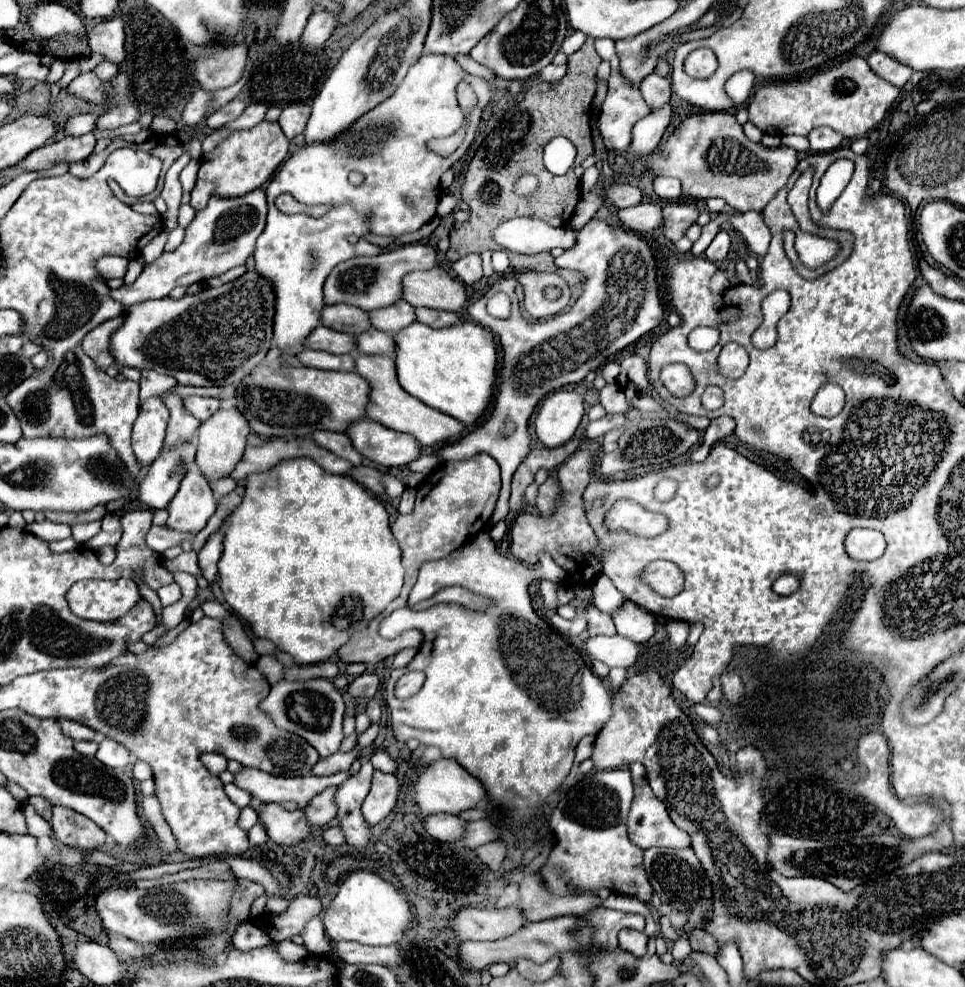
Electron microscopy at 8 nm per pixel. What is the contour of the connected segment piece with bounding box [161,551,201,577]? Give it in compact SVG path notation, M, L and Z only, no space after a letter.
M189 551L189 553L181 553L175 559L161 559L161 567L167 569L169 573L177 573L177 571L185 571L191 575L199 575L199 565L197 565L197 553Z

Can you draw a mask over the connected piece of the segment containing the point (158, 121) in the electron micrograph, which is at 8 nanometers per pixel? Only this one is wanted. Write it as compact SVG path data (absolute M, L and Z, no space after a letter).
M153 117L153 123L149 127L155 133L175 133L177 131L177 123L169 117Z

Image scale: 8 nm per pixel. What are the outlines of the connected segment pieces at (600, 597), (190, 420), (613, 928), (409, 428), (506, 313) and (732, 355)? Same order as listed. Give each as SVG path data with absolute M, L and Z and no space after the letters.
M601 575L595 583L593 583L593 601L595 601L595 607L601 609L603 613L607 615L613 615L623 603L625 603L625 597L615 589L615 585L605 577Z
M169 391L163 397L165 407L169 409L169 425L167 425L167 437L165 437L165 445L173 445L177 441L189 441L193 439L197 427L199 427L199 419L195 419L185 407L183 407L183 399Z
M595 909L585 915L585 919L595 927L595 943L597 947L615 949L617 947L617 933L623 927L633 927L643 931L645 917L637 913L623 913L613 909Z
M361 355L355 357L357 361L357 373L361 377L365 377L373 389L371 397L369 397L369 409L367 409L367 417L375 419L377 423L383 423L389 429L395 431L403 431L413 435L423 447L437 447L437 445L447 445L455 439L459 439L465 433L465 425L461 421L457 421L451 415L445 415L429 405L425 405L423 401L419 401L417 397L409 395L397 381L397 371L395 371L395 361L389 357L377 357L377 355Z
M502 293L493 296L487 302L487 311L494 317L506 319L511 315L511 302L509 297Z
M730 342L723 346L723 351L719 355L719 369L725 377L737 379L745 373L749 365L749 357L745 355L747 351L739 343Z

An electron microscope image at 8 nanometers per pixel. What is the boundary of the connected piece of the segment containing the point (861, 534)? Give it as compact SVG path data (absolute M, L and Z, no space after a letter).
M851 529L845 537L845 551L851 559L873 561L883 555L885 539L879 531L873 529Z

